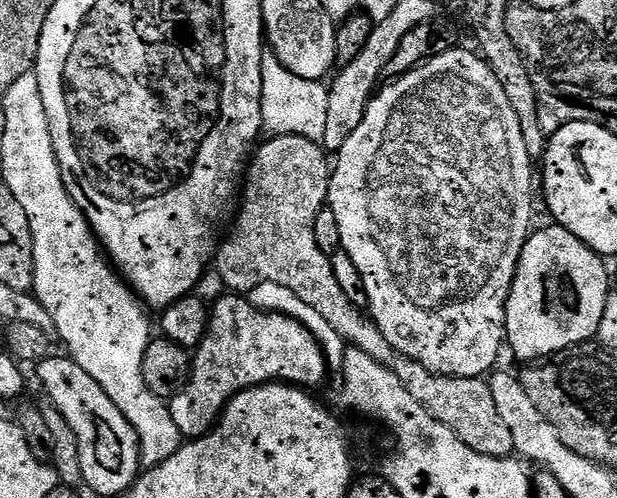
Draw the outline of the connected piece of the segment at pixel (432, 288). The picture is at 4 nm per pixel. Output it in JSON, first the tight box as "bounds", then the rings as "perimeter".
{"bounds":[326,48,536,378],"perimeter":[[[451,48],[443,52],[443,54],[435,54],[434,57],[429,58],[427,62],[423,62],[421,66],[414,67],[409,70],[407,74],[402,75],[401,78],[395,78],[387,81],[385,84],[371,97],[369,109],[366,111],[366,117],[362,119],[361,124],[356,128],[356,132],[352,132],[352,136],[348,136],[348,140],[344,140],[344,144],[336,151],[336,158],[338,158],[338,166],[333,167],[330,175],[330,187],[326,193],[328,199],[329,213],[333,214],[336,224],[338,225],[338,240],[343,251],[346,251],[348,256],[352,258],[362,273],[363,288],[367,293],[368,300],[368,314],[373,318],[378,330],[384,336],[384,340],[388,340],[388,344],[394,350],[395,354],[402,354],[406,358],[418,362],[427,370],[429,374],[439,374],[440,376],[448,376],[449,378],[481,378],[489,375],[491,371],[498,365],[498,349],[503,349],[504,346],[504,323],[506,320],[506,296],[508,293],[507,279],[494,278],[498,274],[498,269],[502,266],[502,261],[506,258],[506,253],[510,250],[510,233],[513,230],[518,230],[522,226],[522,221],[526,218],[526,209],[530,206],[530,185],[535,185],[536,174],[530,171],[530,162],[532,156],[528,152],[528,148],[524,144],[524,132],[520,128],[520,120],[516,116],[516,112],[512,108],[512,104],[508,104],[508,96],[504,92],[504,88],[500,84],[500,80],[486,65],[486,59],[479,56],[473,49],[462,50],[463,48]]]}

